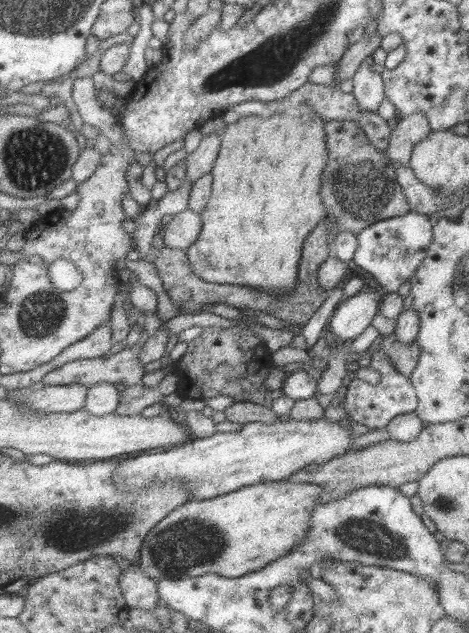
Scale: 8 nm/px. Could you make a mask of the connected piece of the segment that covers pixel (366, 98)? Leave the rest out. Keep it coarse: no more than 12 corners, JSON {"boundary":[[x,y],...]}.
{"boundary":[[367,56],[351,78],[360,111],[376,111],[384,99],[381,75]]}

